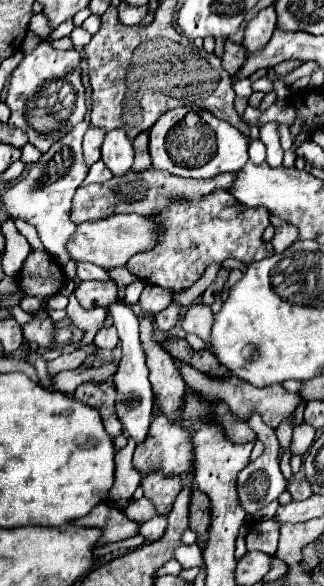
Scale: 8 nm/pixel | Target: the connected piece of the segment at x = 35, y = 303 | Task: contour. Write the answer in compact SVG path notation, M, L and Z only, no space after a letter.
M25 296L25 298L21 300L21 308L23 308L25 312L33 312L33 310L45 306L45 304L47 304L47 300L45 300L45 298L37 298L37 296Z

